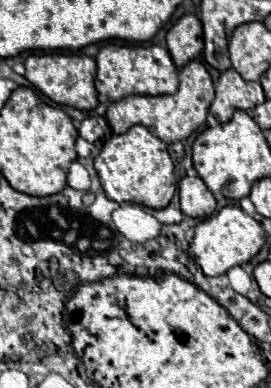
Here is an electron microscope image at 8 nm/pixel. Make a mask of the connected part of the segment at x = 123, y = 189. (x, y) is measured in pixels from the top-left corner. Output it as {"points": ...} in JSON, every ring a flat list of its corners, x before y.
{"points":[[132,126,126,134,112,136,102,146,94,160,100,184,106,196,114,202,132,202,146,208,166,208,177,189,174,162,170,160,166,144,150,134,144,126]]}

